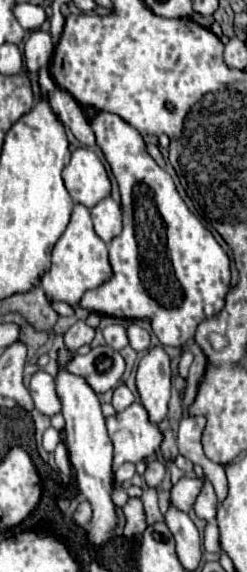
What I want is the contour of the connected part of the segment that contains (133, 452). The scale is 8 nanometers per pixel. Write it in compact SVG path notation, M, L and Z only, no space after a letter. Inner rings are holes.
M133 403L125 411L107 417L107 431L113 441L113 473L127 461L137 463L153 455L163 439L141 403Z

